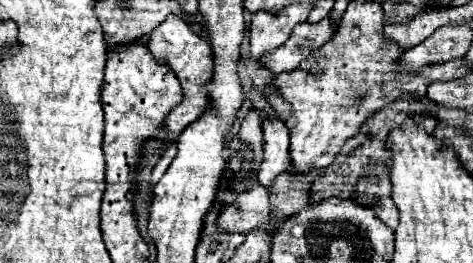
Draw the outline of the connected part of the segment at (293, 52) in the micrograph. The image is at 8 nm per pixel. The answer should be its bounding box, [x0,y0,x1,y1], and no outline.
[260,17,334,75]

